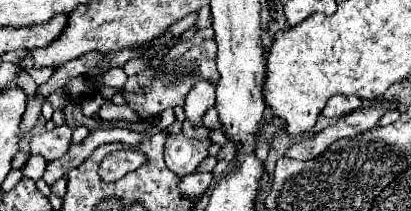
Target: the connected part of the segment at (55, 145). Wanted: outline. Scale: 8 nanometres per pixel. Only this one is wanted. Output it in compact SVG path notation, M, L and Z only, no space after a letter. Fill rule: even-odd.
M67 125L55 127L45 133L35 133L31 137L29 151L31 151L31 155L41 155L47 163L55 161L67 153L71 135L73 135L73 129Z

